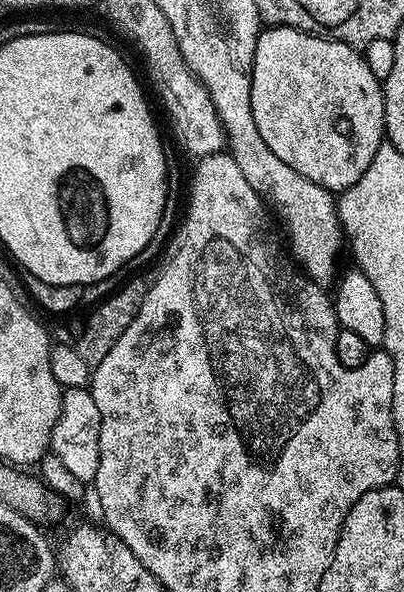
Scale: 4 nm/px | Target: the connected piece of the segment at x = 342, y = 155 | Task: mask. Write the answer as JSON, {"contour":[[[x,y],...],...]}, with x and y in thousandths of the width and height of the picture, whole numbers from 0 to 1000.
{"contour":[[[673,46],[644,51],[631,108],[621,118],[621,169],[626,201],[656,245],[745,299],[765,299],[822,326],[847,326],[894,306],[894,292],[913,285],[933,252],[953,238],[953,184],[948,142],[923,130],[913,110],[881,81],[829,66],[797,66],[723,46]]]}

